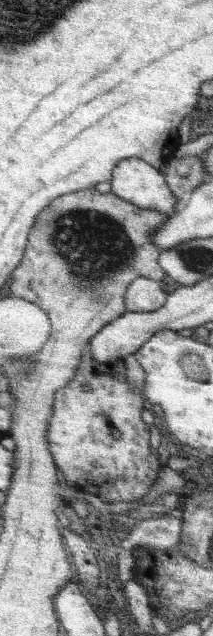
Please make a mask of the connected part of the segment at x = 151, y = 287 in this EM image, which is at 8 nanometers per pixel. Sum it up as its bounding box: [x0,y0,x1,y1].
[124,277,168,312]

